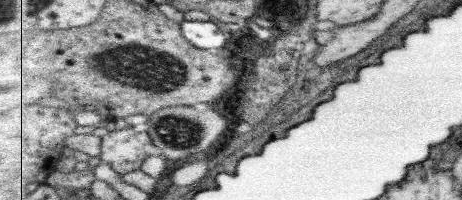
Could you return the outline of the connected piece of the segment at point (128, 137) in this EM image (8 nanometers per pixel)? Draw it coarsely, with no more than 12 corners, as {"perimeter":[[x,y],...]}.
{"perimeter":[[145,127],[101,137],[100,159],[122,175],[141,170],[153,143]]}

